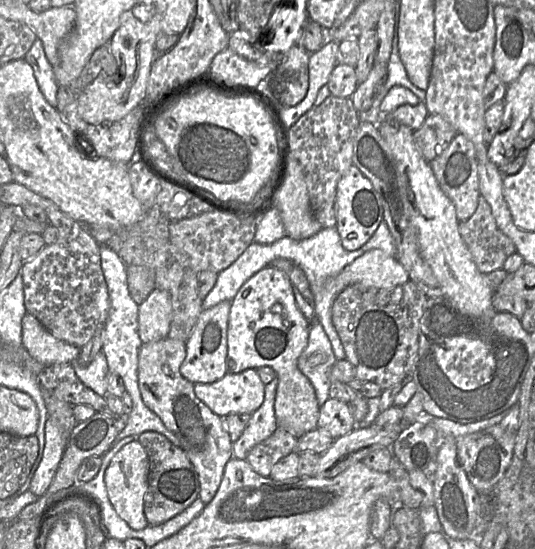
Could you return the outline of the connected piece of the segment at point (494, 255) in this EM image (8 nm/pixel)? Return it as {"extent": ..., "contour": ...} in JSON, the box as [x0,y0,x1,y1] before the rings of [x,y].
{"extent":[458,196,516,274],"contour":[[[483,196],[473,215],[458,225],[477,269],[483,274],[500,270],[505,260],[516,252],[513,241],[498,227],[491,207]]]}

